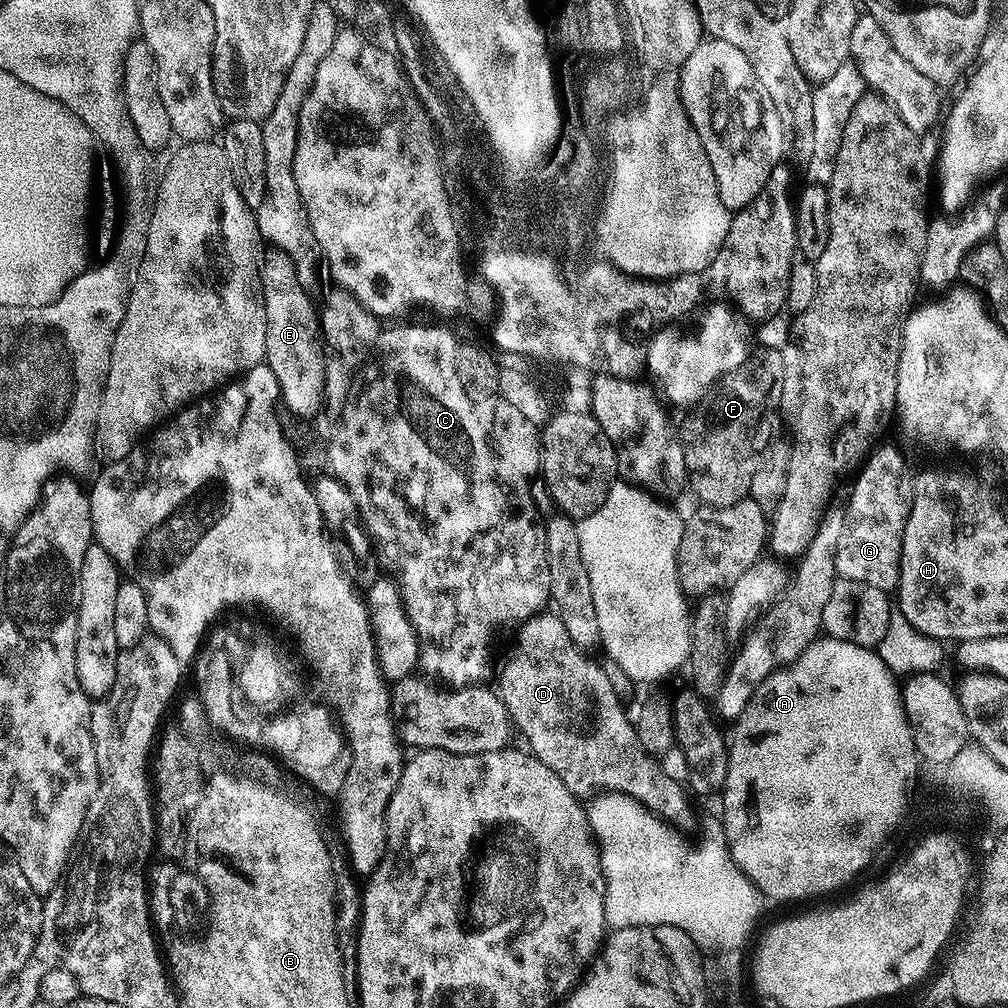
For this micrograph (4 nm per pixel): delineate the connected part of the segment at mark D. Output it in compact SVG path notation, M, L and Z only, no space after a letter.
M545 610L539 616L523 621L518 631L520 637L516 640L517 648L505 662L500 677L499 672L495 677L497 680L494 688L511 723L528 739L527 751L537 756L546 766L550 766L550 770L554 770L554 774L558 774L558 778L562 778L562 782L566 782L568 789L576 796L588 798L601 790L623 792L624 795L640 801L649 812L669 822L677 825L686 823L692 812L688 809L682 784L671 781L660 770L657 761L641 750L633 721L630 716L628 720L623 706L620 705L620 693L614 690L605 669L599 668L594 661L587 660L584 657L587 655L581 648L574 646L574 642L566 634L566 626L555 611Z

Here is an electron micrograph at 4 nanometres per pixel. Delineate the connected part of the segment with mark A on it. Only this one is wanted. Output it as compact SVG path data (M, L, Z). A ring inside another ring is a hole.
M824 634L815 640L811 640L809 644L801 650L800 655L792 661L791 664L777 668L775 672L765 678L761 684L756 687L756 692L748 699L746 710L742 710L742 714L734 721L736 728L730 732L730 743L728 745L728 773L726 774L726 782L722 789L722 797L724 796L724 820L722 819L722 831L724 839L728 842L728 853L734 858L734 862L738 865L747 876L752 880L752 883L760 889L764 896L798 896L809 893L810 890L818 890L826 888L826 880L844 880L844 872L852 872L852 864L860 864L862 858L867 858L868 851L876 846L876 830L880 828L880 824L884 822L884 818L888 814L898 814L900 812L900 784L908 784L908 776L910 774L910 741L908 740L908 729L911 724L908 723L908 718L904 714L904 705L902 703L902 692L898 687L897 677L881 658L879 651L864 648L861 644L855 644L849 640L839 640L833 636Z

